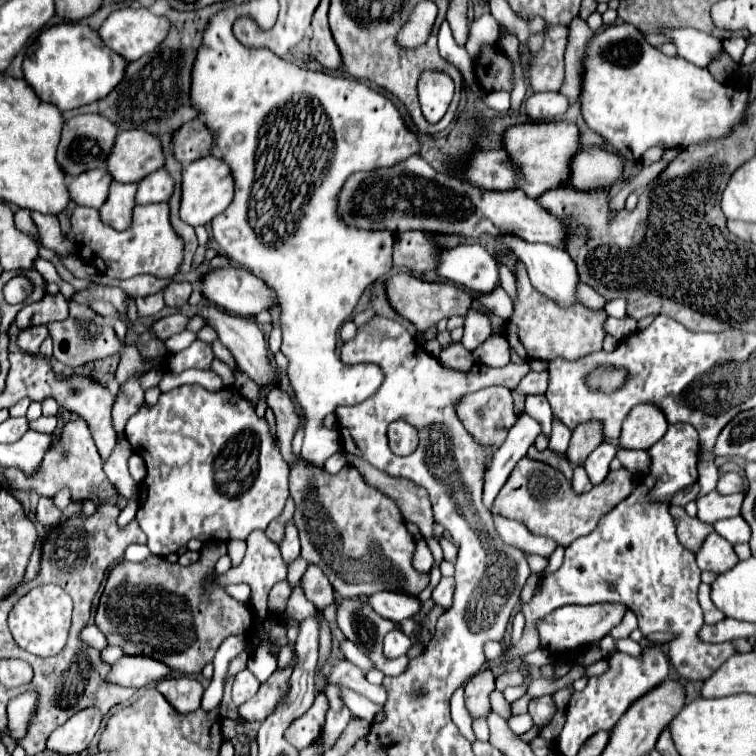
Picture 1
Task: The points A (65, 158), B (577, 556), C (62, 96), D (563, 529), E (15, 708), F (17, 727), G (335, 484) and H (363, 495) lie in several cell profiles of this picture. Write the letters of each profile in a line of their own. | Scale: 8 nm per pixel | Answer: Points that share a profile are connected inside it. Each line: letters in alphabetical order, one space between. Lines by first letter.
A
B
C
D
E F
G H

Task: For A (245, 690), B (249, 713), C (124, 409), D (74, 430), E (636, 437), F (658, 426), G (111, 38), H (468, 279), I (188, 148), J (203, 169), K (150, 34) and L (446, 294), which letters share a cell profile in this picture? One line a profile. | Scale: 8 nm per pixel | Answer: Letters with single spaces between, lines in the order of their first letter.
A
B
C
D
E F
G K
H
I
J
L

